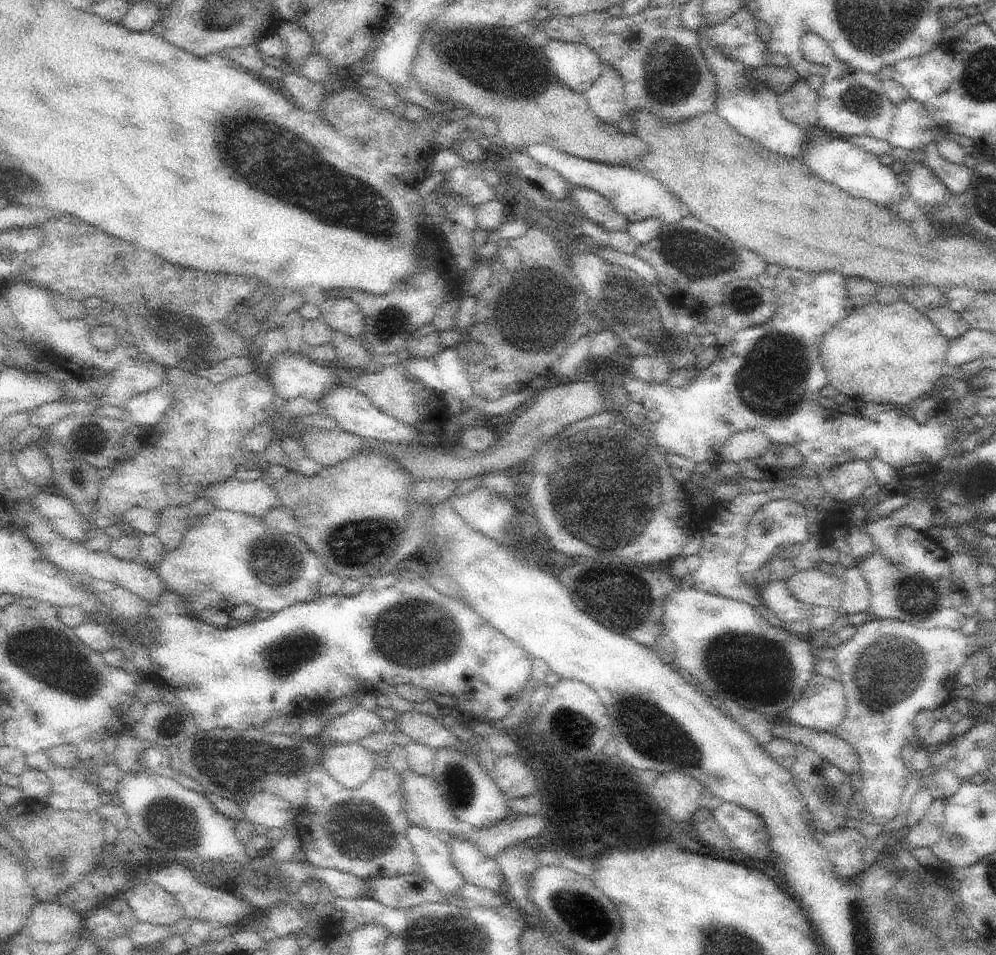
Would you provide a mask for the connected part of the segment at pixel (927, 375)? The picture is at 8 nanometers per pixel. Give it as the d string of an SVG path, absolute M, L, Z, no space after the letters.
M874 298L868 304L856 307L852 311L852 314L848 315L848 318L845 318L841 323L835 324L828 331L828 334L825 334L819 350L819 355L823 362L829 384L832 384L834 388L838 389L838 392L847 394L850 398L859 398L867 403L910 407L913 402L917 402L925 395L928 395L929 392L939 384L939 381L944 377L945 373L949 371L947 354L949 353L950 345L949 340L934 326L934 324L932 324L932 321L926 316L924 310L914 308L912 305L909 305L908 302L902 300L902 298L896 303L891 303L889 305L878 303L876 298Z

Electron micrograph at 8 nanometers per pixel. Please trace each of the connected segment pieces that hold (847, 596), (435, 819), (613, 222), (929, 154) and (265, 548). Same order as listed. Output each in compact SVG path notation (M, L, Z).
M859 561L856 566L846 568L843 579L845 580L845 591L841 610L843 614L854 614L865 612L869 614L871 594L868 583L862 576Z
M412 769L400 776L404 780L405 813L412 825L450 835L458 834L465 827L452 812L433 776L420 776Z
M570 185L568 199L584 212L592 222L609 231L625 231L630 224L612 203L599 192L590 188Z
M930 143L922 149L923 159L944 183L952 195L960 196L970 185L974 168L943 159L937 151L937 143Z
M214 509L189 528L183 541L170 551L155 567L158 576L172 592L179 594L198 616L204 609L214 607L230 613L239 604L252 604L260 611L278 612L298 603L316 600L319 582L327 571L323 562L306 546L298 535L269 527L264 517Z

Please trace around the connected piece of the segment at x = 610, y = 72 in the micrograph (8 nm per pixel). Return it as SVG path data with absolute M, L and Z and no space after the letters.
M605 65L600 78L585 92L592 112L605 123L618 127L627 113L624 81L616 70Z

